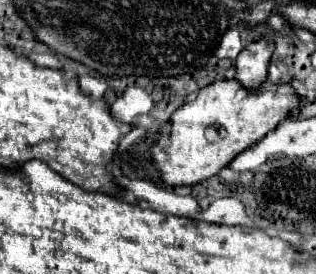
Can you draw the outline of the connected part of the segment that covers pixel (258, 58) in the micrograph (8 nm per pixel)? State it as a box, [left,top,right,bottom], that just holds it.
[235,39,273,87]

